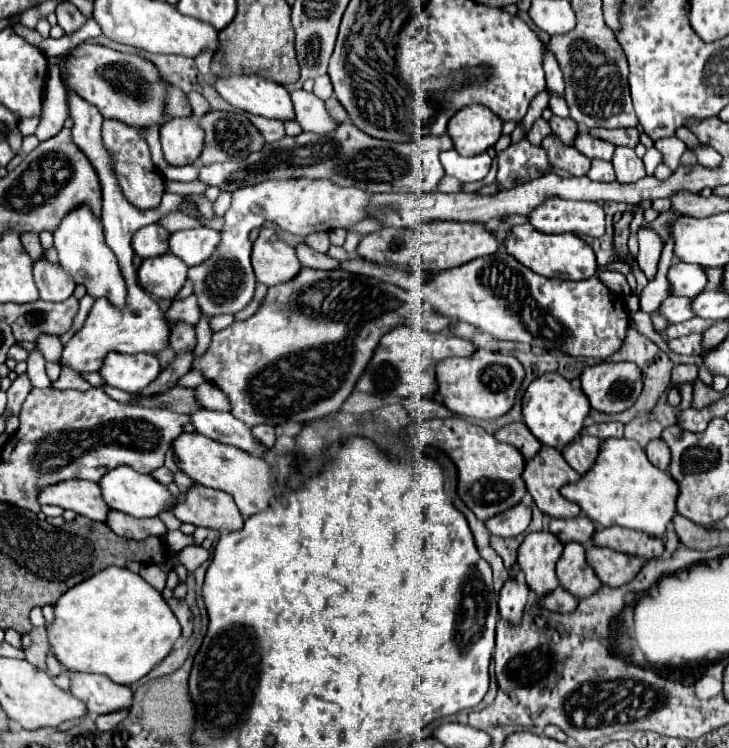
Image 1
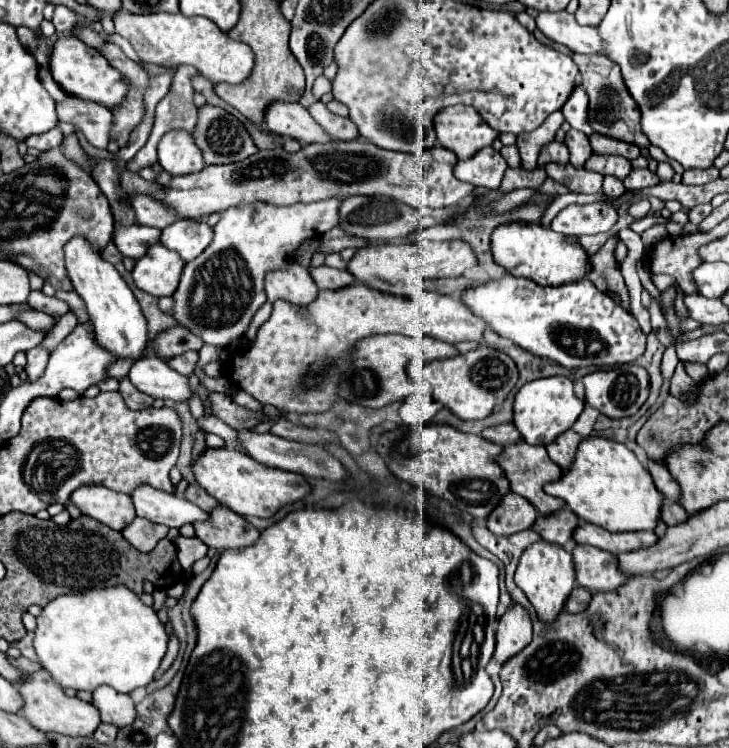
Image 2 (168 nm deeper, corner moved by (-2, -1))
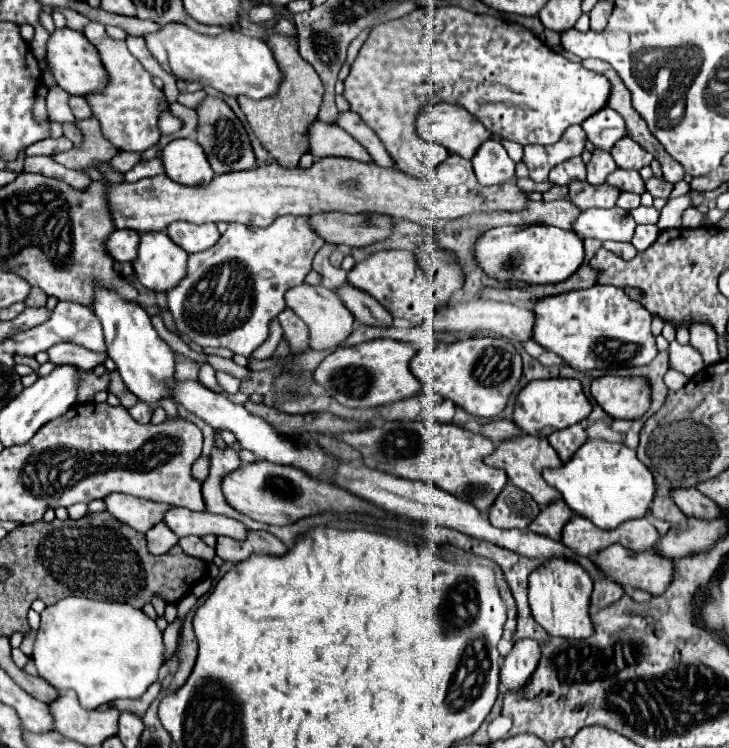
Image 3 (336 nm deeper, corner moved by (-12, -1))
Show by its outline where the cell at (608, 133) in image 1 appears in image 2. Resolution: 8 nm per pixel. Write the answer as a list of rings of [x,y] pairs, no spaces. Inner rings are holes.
[[[592,134],[590,136],[590,144],[594,154],[604,154],[604,156],[622,156],[626,160],[634,160],[640,156],[640,148],[638,146],[630,146],[626,142],[602,136],[602,134]]]

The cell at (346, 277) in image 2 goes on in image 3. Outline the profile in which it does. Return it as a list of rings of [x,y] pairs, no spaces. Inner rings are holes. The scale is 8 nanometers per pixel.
[[[350,282],[338,286],[336,294],[344,302],[344,306],[354,314],[354,318],[360,320],[362,324],[370,324],[370,326],[392,324],[392,314],[380,302],[376,302],[376,298],[372,298],[368,292],[360,288],[354,288]]]

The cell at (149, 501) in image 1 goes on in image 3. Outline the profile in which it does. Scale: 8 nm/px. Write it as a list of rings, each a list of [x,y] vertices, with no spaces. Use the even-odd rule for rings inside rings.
[[[172,506],[170,510],[164,512],[164,522],[166,526],[178,534],[178,536],[230,536],[230,538],[246,538],[248,528],[228,516],[212,514],[212,512],[194,512],[182,506]]]

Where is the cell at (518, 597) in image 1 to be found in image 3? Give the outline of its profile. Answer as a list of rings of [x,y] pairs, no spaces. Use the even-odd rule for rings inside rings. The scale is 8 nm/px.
[[[532,638],[514,642],[510,654],[504,658],[500,668],[500,682],[508,690],[520,690],[532,676],[540,660],[540,644]]]

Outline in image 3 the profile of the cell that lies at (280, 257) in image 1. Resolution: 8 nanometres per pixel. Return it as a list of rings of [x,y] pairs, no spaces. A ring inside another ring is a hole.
[[[304,282],[288,290],[284,298],[286,298],[286,306],[290,306],[310,328],[310,348],[314,350],[334,348],[352,332],[354,316],[348,312],[348,308],[340,302],[340,298],[332,290],[324,286],[310,286]]]

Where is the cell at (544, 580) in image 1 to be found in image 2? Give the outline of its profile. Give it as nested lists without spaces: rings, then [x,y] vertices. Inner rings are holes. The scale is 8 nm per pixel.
[[[536,542],[524,550],[518,570],[516,570],[516,584],[526,594],[530,604],[534,606],[538,618],[542,622],[554,622],[558,614],[564,610],[564,604],[576,584],[576,572],[574,572],[574,560],[572,554],[566,552],[562,546]]]

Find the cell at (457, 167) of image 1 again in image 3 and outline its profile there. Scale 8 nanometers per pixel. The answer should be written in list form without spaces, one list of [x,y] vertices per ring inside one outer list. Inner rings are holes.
[[[498,140],[484,142],[472,158],[474,174],[482,186],[514,182],[514,160]]]

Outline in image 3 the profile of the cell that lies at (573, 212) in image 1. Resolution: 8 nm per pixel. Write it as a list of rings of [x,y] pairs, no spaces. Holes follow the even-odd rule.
[[[618,206],[610,210],[594,208],[594,210],[582,210],[572,226],[572,230],[580,238],[598,238],[598,240],[618,240],[618,242],[630,242],[634,236],[636,222]]]

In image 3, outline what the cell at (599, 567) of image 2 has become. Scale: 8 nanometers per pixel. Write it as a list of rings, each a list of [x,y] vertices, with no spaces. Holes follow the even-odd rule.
[[[612,544],[612,546],[604,548],[604,550],[600,550],[592,558],[592,562],[604,576],[612,578],[614,582],[624,586],[626,590],[628,588],[644,590],[644,592],[650,592],[652,596],[658,596],[658,594],[662,594],[666,590],[668,582],[672,580],[672,568],[674,568],[674,562],[654,554],[654,548],[644,550],[644,552],[632,552],[632,550],[626,550],[622,544]]]

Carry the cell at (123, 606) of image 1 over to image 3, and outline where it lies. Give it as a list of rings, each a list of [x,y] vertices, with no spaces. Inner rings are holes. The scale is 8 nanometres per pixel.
[[[70,596],[52,606],[46,606],[42,612],[42,624],[36,634],[32,660],[38,668],[38,674],[46,682],[50,682],[60,692],[74,690],[80,698],[80,704],[88,710],[94,710],[100,704],[116,698],[140,698],[148,686],[158,680],[160,666],[164,664],[164,650],[166,646],[162,640],[162,630],[142,610],[136,610],[124,602]]]

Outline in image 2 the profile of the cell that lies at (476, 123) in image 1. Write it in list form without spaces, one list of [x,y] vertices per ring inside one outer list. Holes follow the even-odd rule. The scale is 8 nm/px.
[[[448,106],[434,116],[434,130],[438,144],[452,150],[458,160],[470,158],[480,148],[494,142],[498,132],[490,130],[482,122],[480,114],[472,106]]]

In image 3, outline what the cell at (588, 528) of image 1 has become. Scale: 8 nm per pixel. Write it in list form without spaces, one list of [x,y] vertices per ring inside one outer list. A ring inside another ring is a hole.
[[[556,500],[538,514],[538,518],[530,524],[530,530],[536,534],[544,534],[548,538],[562,540],[562,530],[572,516],[574,512],[570,510],[570,506],[564,500]]]

